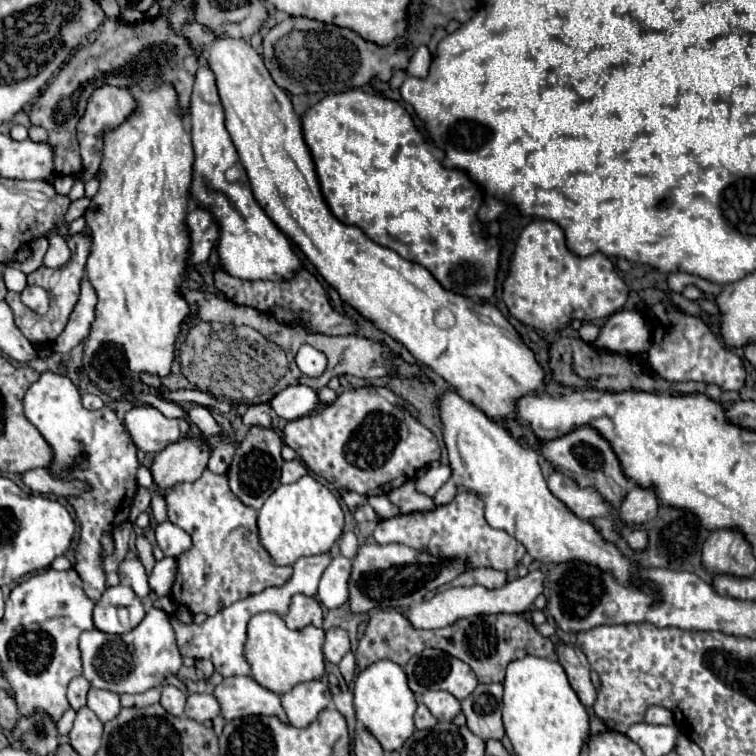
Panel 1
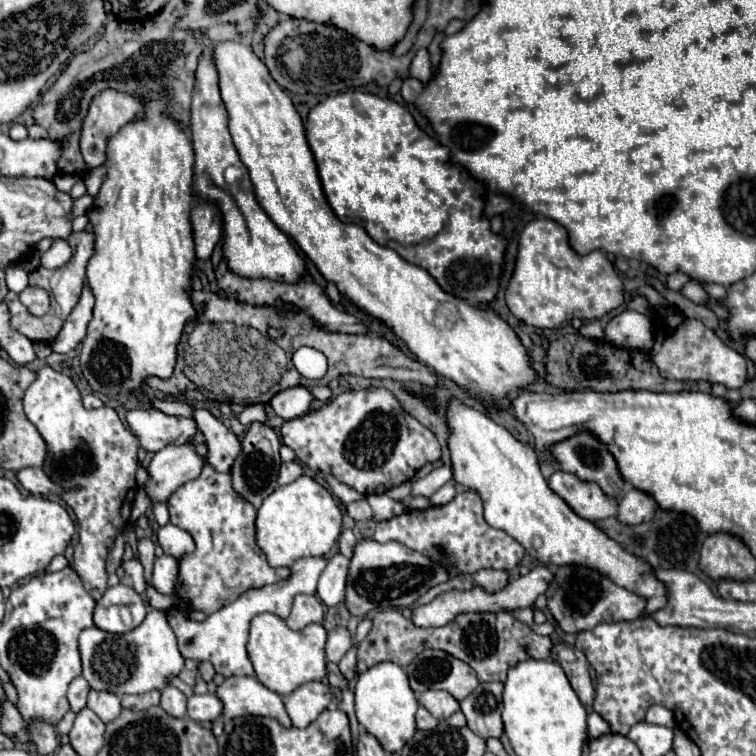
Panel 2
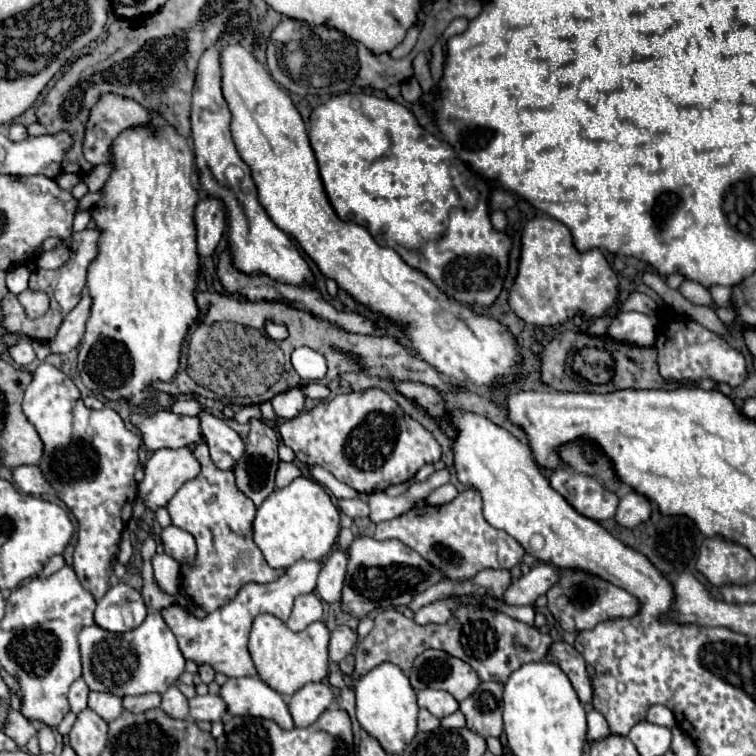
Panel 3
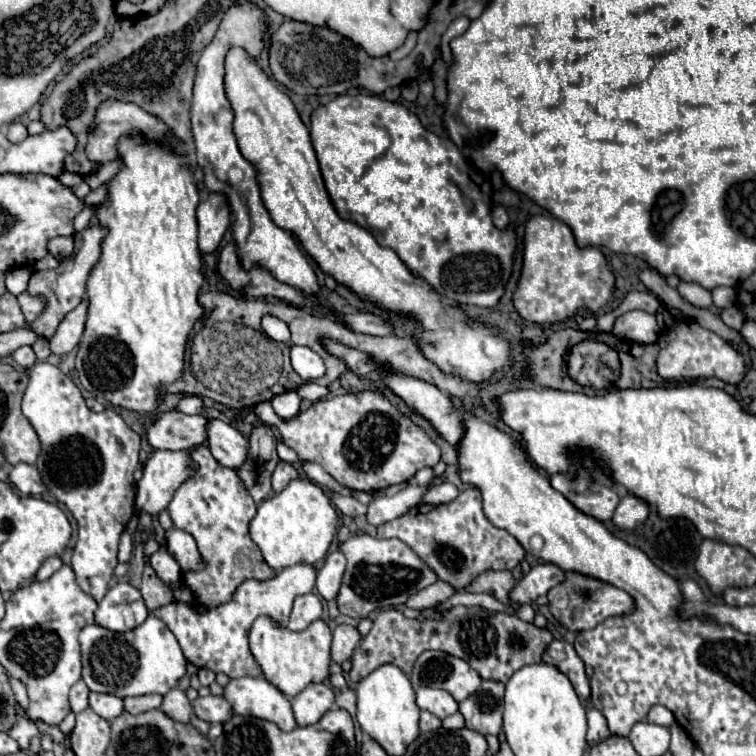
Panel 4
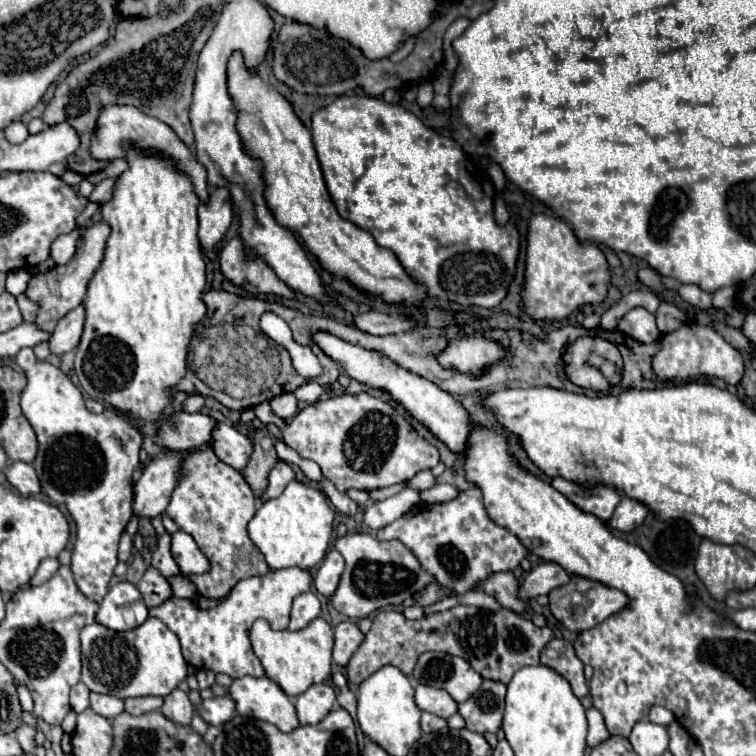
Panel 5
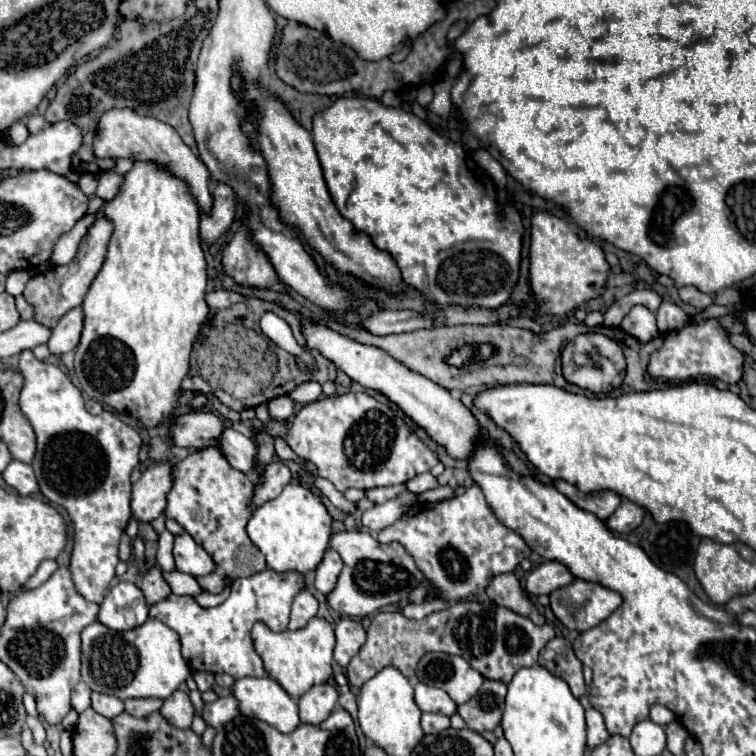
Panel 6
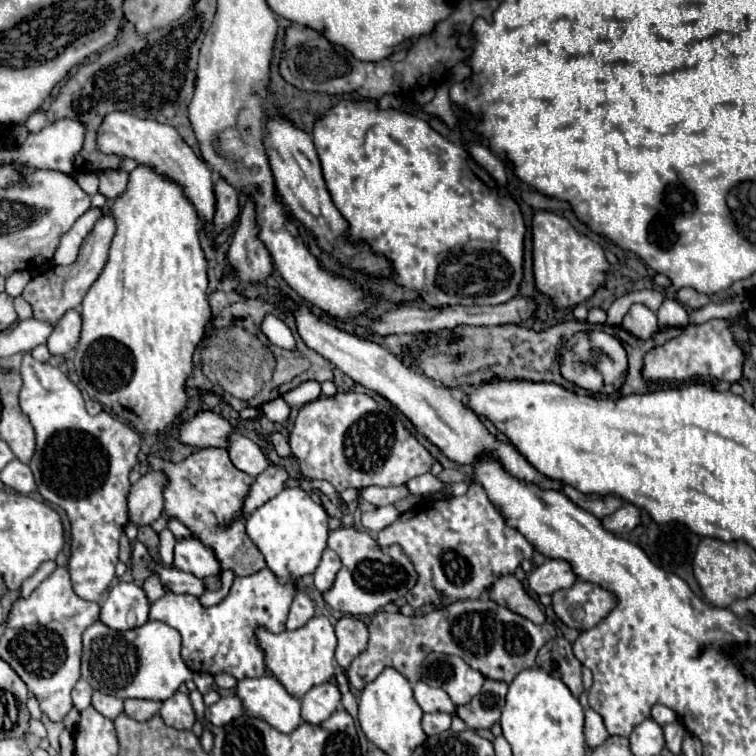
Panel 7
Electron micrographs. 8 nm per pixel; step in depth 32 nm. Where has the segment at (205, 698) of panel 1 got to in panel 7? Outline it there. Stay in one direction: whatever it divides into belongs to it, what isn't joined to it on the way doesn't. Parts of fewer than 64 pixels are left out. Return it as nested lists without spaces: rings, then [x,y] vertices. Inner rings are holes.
[[[234,694],[220,698],[216,704],[208,706],[204,712],[204,718],[212,724],[212,726],[224,726],[228,722],[232,722],[236,716],[242,714],[240,708],[240,700],[236,700]]]

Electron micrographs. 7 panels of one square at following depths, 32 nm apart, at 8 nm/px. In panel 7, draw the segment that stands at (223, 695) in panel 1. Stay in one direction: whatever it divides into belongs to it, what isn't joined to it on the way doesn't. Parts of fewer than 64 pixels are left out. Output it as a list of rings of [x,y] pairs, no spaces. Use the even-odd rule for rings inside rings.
[[[274,676],[238,680],[234,690],[242,700],[244,714],[268,722],[278,732],[288,734],[302,722],[300,700],[290,696]]]

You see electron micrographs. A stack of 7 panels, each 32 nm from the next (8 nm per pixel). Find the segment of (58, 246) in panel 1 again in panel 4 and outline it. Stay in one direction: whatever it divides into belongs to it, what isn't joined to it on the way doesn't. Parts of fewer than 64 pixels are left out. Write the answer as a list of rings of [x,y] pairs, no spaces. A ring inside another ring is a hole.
[[[48,254],[48,256],[44,256],[42,260],[38,260],[38,262],[34,264],[34,268],[36,268],[36,270],[54,270],[54,268],[58,268],[60,264],[62,264],[60,258],[56,258],[54,254]]]

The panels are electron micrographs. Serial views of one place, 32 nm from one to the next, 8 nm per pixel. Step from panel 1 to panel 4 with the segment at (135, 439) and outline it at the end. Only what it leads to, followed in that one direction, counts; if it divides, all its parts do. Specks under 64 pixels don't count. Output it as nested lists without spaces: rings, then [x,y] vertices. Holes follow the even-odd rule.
[[[160,412],[146,426],[146,440],[154,450],[190,450],[206,442],[206,418],[180,412]]]

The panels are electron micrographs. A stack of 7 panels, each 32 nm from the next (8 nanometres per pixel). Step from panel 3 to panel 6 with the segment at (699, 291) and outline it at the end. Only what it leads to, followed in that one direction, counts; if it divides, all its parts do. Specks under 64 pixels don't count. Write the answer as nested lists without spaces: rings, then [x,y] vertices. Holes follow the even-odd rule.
[[[682,286],[682,288],[678,288],[678,294],[680,294],[682,302],[694,306],[696,310],[704,310],[708,306],[708,294],[700,292],[694,286]]]

